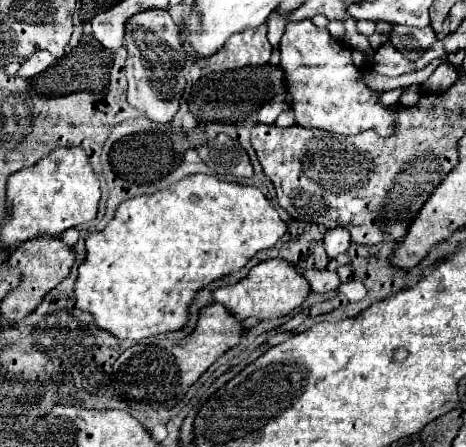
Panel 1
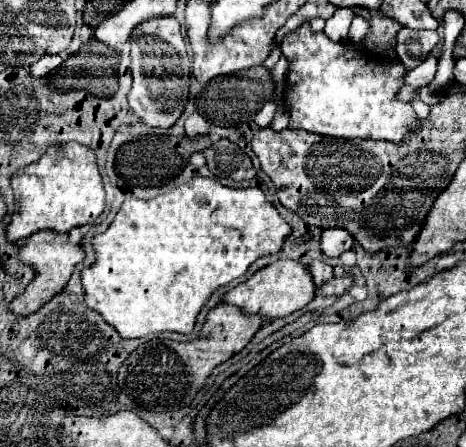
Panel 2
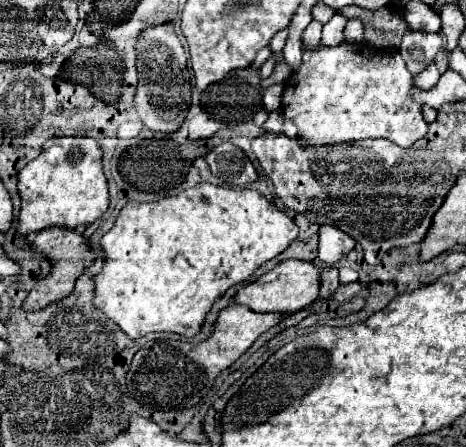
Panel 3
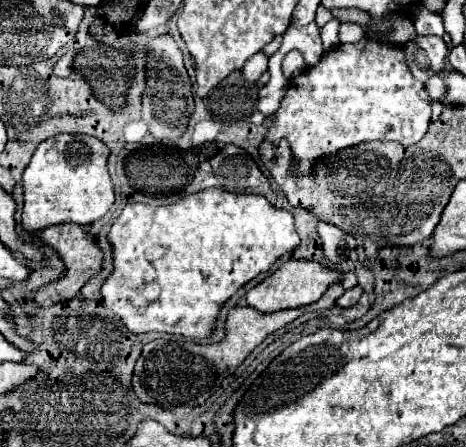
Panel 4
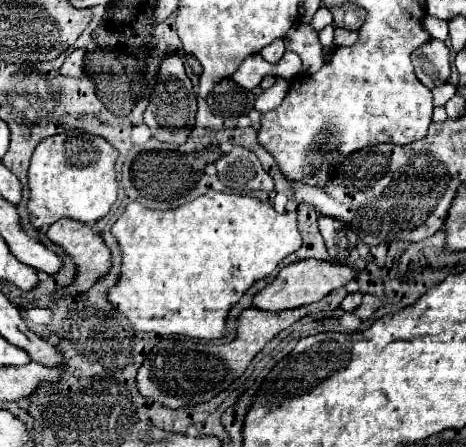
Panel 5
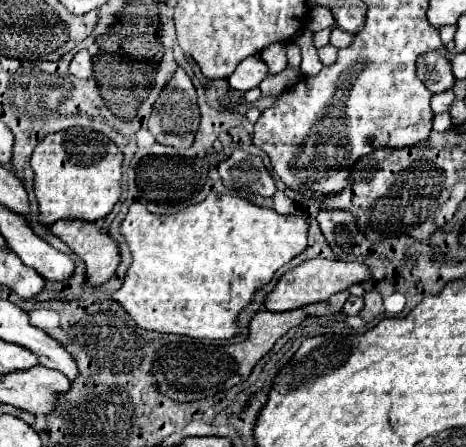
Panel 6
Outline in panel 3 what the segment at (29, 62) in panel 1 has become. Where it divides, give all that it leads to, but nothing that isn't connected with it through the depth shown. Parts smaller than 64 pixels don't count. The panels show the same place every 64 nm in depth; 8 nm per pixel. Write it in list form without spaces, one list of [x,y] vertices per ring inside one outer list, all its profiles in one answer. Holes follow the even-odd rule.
[[[58,55],[50,64],[38,64],[38,70],[40,70],[40,74],[52,78],[52,76],[58,76],[60,74],[66,61],[67,57],[65,55]]]

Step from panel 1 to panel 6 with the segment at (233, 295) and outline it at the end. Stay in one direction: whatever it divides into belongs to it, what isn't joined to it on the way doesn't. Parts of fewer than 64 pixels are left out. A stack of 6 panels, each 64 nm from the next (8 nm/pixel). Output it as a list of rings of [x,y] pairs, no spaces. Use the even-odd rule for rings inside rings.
[[[306,260],[300,266],[296,266],[294,270],[286,272],[274,286],[272,292],[268,292],[264,308],[270,312],[286,312],[286,310],[294,310],[306,304],[314,304],[314,302],[322,302],[328,300],[332,294],[346,290],[350,284],[358,284],[368,280],[372,274],[364,264],[358,262],[332,262],[332,260]]]

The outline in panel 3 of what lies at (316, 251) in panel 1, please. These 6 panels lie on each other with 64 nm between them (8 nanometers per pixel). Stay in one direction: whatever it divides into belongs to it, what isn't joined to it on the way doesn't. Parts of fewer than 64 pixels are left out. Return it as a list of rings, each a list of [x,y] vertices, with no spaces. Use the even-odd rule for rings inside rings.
[[[334,267],[320,268],[321,271],[321,286],[320,300],[330,298],[330,294],[338,288],[338,269]]]

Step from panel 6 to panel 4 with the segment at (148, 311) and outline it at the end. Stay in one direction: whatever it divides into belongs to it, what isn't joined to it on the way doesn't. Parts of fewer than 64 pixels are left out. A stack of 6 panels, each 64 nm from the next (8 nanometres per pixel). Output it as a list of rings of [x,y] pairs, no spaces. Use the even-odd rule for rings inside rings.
[[[206,188],[206,190],[200,190],[200,192],[188,194],[188,196],[184,196],[184,200],[178,200],[178,202],[168,204],[168,206],[148,206],[148,204],[140,204],[140,202],[130,202],[130,204],[126,204],[122,214],[114,222],[114,226],[108,234],[108,240],[110,240],[110,246],[112,246],[114,270],[106,276],[106,280],[100,286],[102,306],[108,308],[112,314],[116,314],[122,320],[122,324],[126,328],[130,328],[132,334],[144,334],[144,332],[156,330],[156,332],[168,332],[168,334],[182,334],[182,336],[188,336],[188,338],[206,338],[206,336],[210,336],[210,332],[214,328],[214,320],[218,316],[218,308],[240,286],[250,282],[260,272],[266,272],[274,264],[274,260],[278,260],[286,252],[292,252],[300,244],[300,238],[298,238],[296,228],[294,228],[294,218],[288,210],[278,210],[276,206],[272,206],[260,194],[236,194],[236,192],[228,192],[228,190],[222,190],[222,188]]]

